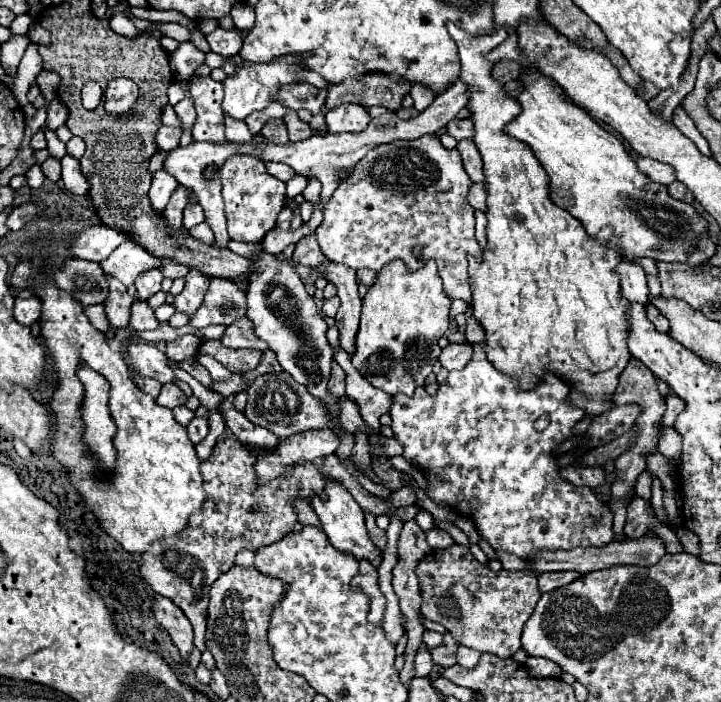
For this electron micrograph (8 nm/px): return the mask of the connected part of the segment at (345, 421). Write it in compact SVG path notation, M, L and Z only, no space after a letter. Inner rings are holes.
M342 397L340 407L342 407L342 411L340 411L340 425L342 425L348 433L356 433L358 427L362 427L364 431L368 431L368 427L366 427L366 423L362 421L360 411L358 411L358 407L356 407L354 401L350 401L348 397Z

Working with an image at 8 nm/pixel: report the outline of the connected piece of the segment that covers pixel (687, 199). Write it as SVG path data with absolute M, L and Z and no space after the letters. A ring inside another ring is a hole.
M670 183L668 185L668 193L674 197L674 199L680 199L680 201L684 201L684 203L690 203L690 205L696 205L696 199L694 199L694 195L688 191L688 187L686 185L682 185L682 183Z

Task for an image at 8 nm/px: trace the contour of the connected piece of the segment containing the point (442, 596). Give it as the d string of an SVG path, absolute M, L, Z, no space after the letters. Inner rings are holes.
M464 545L430 551L416 573L422 591L422 615L444 625L460 645L480 653L494 653L500 659L512 657L520 649L522 627L540 599L536 575L504 569L494 573L478 563Z

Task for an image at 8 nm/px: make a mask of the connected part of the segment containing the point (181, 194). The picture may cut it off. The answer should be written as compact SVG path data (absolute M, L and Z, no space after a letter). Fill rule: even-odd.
M180 185L166 205L166 211L164 211L166 221L170 225L182 225L182 211L186 205L188 205L188 195L186 195L186 189Z

